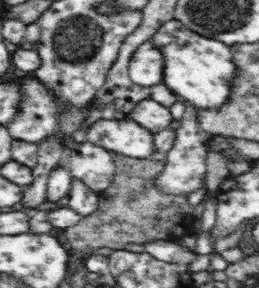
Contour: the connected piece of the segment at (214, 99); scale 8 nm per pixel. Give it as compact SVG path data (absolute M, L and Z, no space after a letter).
M173 18L163 23L150 40L164 56L163 84L197 109L218 109L230 95L236 74L231 49L223 42L202 37Z

